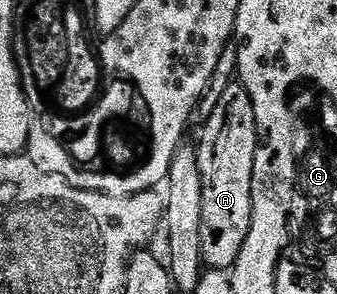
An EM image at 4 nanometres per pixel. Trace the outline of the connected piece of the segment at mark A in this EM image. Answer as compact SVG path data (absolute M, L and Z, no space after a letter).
M233 82L220 94L196 147L202 178L201 248L203 264L208 269L232 269L247 238L257 144L253 102L242 84Z

